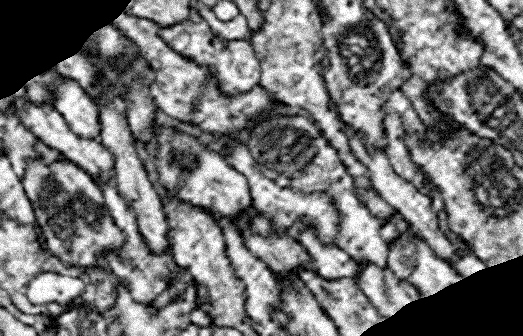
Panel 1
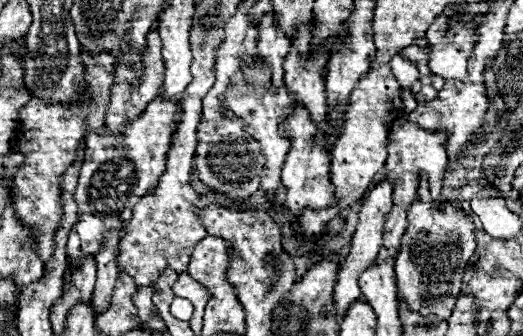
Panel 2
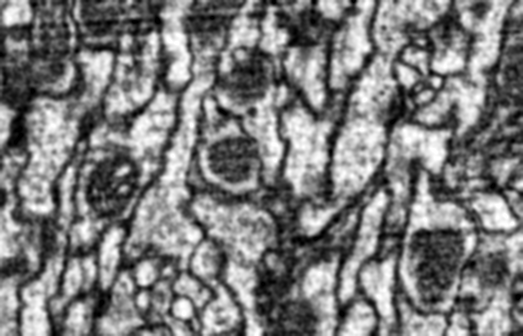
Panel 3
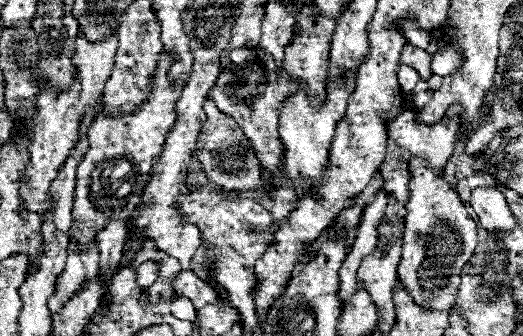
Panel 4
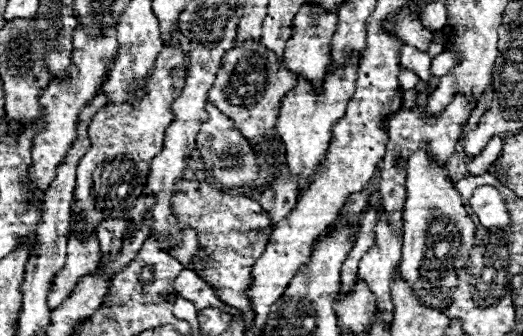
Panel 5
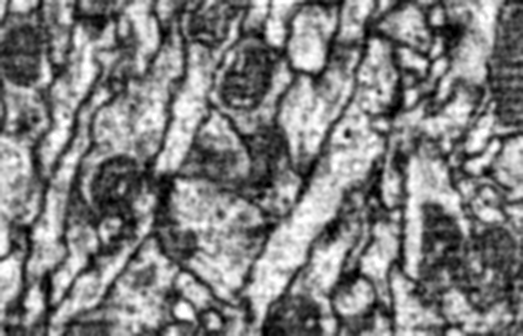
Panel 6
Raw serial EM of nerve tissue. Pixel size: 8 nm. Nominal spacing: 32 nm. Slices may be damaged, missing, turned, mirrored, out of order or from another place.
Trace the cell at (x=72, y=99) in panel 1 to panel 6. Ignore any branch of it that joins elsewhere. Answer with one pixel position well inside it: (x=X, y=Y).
(x=353, y=300)

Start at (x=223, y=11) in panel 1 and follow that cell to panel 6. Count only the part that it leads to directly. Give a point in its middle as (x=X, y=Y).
(x=183, y=312)

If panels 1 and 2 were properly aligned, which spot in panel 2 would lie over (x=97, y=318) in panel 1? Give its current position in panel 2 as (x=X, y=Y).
(x=484, y=168)

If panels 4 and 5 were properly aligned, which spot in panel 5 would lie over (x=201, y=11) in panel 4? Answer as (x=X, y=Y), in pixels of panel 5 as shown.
(x=201, y=11)

